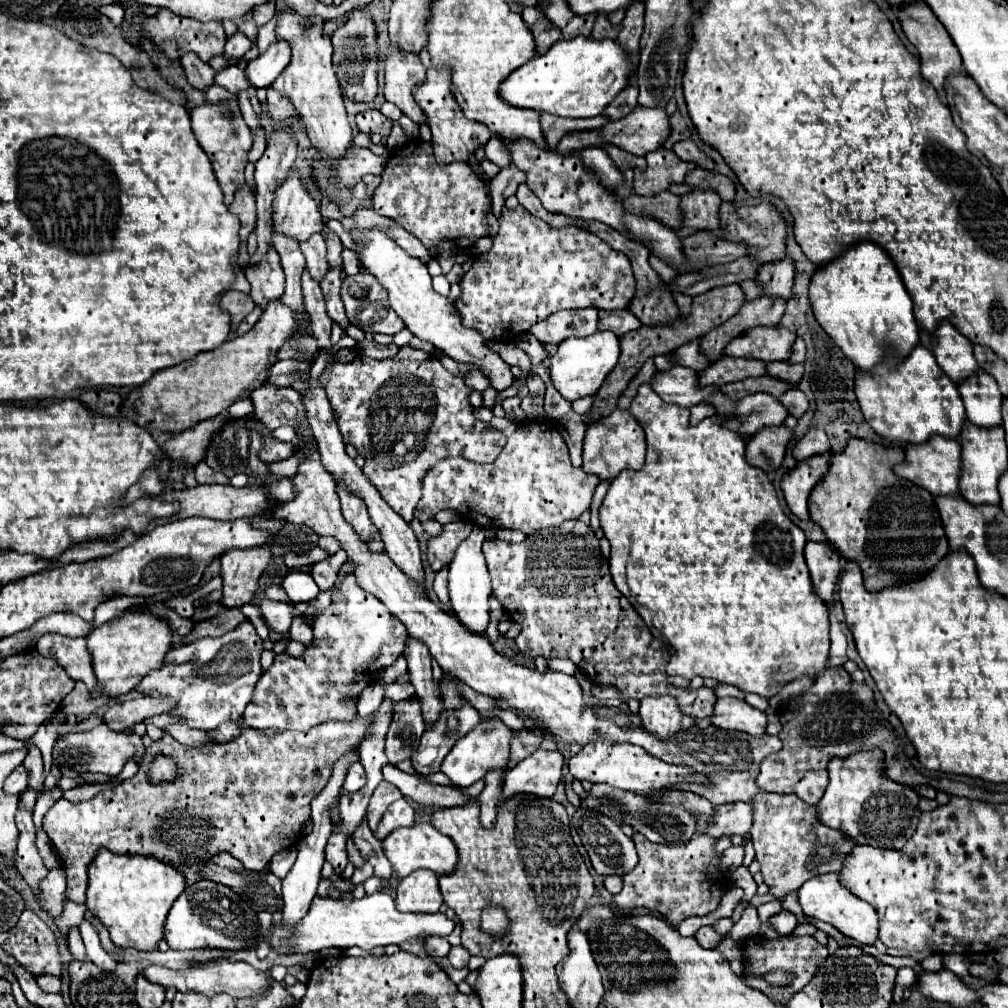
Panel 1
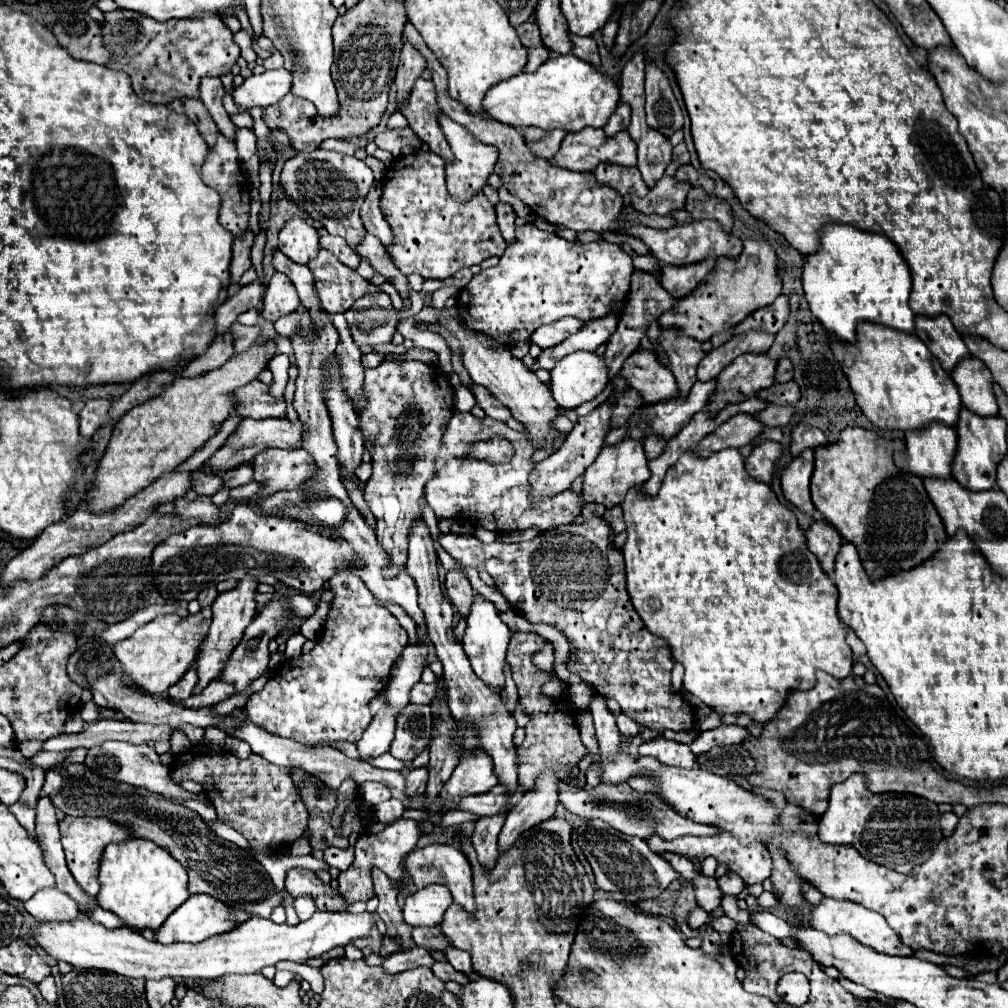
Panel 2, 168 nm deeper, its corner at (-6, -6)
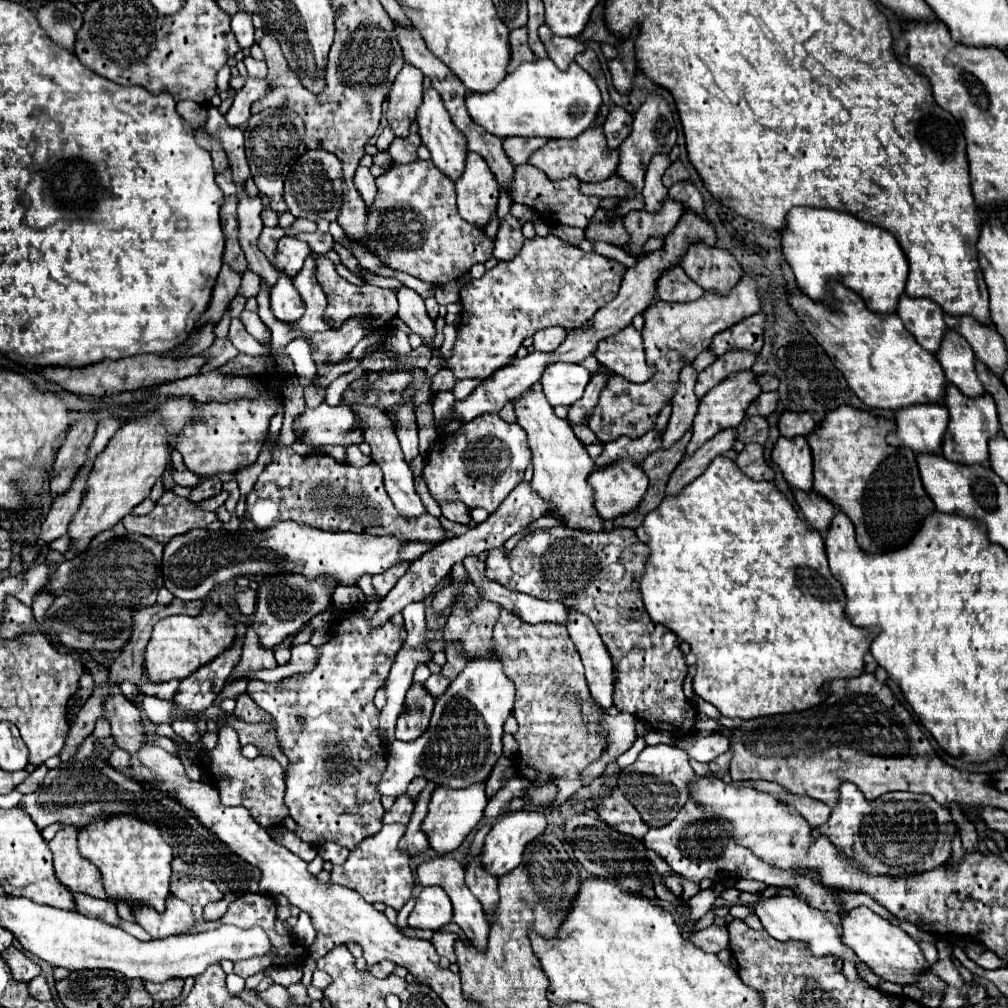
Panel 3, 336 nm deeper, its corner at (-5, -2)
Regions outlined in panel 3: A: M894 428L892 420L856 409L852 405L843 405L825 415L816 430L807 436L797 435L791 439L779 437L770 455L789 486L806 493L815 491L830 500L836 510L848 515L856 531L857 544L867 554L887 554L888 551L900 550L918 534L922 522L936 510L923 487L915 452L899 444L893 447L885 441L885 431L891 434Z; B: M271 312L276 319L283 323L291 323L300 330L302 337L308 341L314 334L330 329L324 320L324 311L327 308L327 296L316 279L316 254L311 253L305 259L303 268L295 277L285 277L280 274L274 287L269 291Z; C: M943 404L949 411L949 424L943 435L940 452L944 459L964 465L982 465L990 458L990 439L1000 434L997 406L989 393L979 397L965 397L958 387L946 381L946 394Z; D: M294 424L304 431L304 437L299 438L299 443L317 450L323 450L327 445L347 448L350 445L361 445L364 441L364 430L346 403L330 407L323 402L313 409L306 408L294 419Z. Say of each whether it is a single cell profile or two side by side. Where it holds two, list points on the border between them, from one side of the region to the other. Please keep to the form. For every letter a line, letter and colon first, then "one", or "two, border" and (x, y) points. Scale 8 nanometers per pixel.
A: two, border (806, 436), (805, 438), (812, 457), (812, 489)
B: two, border (292, 278), (292, 284), (303, 302), (304, 310), (303, 314), (291, 323)
C: one
D: one

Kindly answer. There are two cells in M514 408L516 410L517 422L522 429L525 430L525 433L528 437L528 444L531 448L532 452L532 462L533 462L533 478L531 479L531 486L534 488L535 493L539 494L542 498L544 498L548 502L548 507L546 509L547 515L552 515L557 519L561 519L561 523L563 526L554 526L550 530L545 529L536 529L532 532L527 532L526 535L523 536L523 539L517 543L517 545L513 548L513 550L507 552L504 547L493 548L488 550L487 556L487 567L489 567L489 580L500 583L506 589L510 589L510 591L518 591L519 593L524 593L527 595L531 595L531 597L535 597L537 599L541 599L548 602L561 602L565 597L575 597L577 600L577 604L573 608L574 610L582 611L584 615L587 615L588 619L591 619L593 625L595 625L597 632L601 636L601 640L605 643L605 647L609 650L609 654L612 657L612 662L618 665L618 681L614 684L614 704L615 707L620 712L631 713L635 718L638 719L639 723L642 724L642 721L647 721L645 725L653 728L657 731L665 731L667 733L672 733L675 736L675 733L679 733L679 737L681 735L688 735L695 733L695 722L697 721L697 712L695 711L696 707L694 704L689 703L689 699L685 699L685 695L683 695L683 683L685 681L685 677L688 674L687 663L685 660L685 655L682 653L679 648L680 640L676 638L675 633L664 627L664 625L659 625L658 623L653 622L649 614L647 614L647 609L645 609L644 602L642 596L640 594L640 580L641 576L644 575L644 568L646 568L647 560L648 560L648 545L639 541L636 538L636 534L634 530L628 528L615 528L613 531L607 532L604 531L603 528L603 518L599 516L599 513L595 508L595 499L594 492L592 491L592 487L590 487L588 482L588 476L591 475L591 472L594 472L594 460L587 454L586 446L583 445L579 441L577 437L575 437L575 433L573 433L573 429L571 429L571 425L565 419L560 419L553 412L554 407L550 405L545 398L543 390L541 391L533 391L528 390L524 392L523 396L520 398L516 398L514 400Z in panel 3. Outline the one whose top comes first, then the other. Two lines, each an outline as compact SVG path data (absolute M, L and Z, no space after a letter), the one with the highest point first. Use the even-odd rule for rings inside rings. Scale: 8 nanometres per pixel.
M528 390L516 398L514 404L516 423L525 430L532 452L533 478L530 483L535 493L548 502L546 514L561 519L564 527L603 531L604 519L596 511L594 492L588 482L595 463L587 454L586 446L575 437L570 423L555 415L543 390Z
M554 526L550 530L536 529L535 531L527 532L527 534L523 536L523 539L521 539L513 550L509 552L507 552L504 547L498 547L488 550L488 553L489 554L486 559L487 567L489 567L490 581L500 583L500 585L503 585L506 589L510 589L510 591L518 591L519 593L531 595L531 597L548 602L561 602L565 597L575 597L577 604L573 609L582 611L584 615L587 615L588 619L591 619L597 632L599 632L599 635L601 636L601 640L605 643L605 647L609 650L612 662L618 665L618 681L614 684L613 699L615 707L617 707L620 712L631 713L631 715L638 719L639 723L642 724L642 721L647 721L645 725L657 731L672 733L674 736L675 733L679 733L679 737L681 735L695 733L695 722L697 721L698 711L695 711L696 707L694 704L689 703L689 699L685 699L686 696L683 695L683 683L688 674L687 663L685 663L685 655L679 648L680 640L676 638L675 633L667 627L664 627L664 625L659 625L658 623L653 622L649 614L647 614L647 609L645 609L644 602L640 594L640 580L641 576L644 575L644 568L646 568L649 550L648 545L636 538L634 530L628 528L615 528L610 532L604 530L594 532L580 530L578 528Z

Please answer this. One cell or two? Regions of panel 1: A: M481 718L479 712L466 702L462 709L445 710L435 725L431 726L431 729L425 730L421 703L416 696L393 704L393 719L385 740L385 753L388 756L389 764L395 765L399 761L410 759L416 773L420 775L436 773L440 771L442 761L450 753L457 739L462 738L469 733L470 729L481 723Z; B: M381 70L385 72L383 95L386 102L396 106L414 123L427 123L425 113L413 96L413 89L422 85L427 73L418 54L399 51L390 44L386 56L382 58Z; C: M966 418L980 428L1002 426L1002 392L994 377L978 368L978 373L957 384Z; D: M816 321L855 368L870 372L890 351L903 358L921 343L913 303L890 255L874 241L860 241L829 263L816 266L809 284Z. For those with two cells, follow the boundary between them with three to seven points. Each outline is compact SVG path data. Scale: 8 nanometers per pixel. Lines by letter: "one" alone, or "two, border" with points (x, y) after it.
A: two, border (424, 729), (418, 741), (418, 746), (410, 758)
B: one
C: one
D: one

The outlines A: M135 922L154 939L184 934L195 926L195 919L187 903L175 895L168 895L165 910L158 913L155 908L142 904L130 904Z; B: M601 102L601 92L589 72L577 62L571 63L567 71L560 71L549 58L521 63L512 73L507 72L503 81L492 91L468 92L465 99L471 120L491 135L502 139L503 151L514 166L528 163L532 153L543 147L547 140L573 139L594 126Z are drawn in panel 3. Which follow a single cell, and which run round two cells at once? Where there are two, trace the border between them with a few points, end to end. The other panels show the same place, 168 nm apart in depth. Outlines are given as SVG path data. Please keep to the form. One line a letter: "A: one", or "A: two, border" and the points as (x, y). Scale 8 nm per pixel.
A: one
B: two, border (548, 139), (539, 136), (508, 136), (502, 140)

